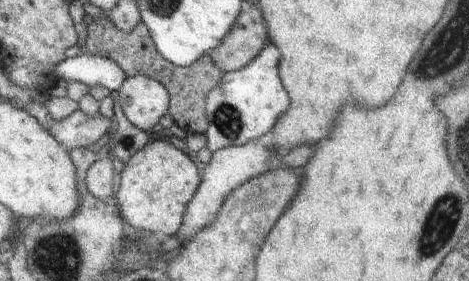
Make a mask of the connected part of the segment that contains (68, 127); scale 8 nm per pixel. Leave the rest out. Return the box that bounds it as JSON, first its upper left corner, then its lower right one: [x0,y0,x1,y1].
[23,101,114,149]

